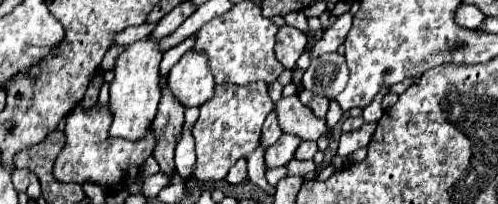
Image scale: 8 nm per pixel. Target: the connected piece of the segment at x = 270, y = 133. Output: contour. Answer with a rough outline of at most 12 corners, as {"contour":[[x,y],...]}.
{"contour":[[275,113],[263,123],[261,147],[269,149],[279,137]]}

